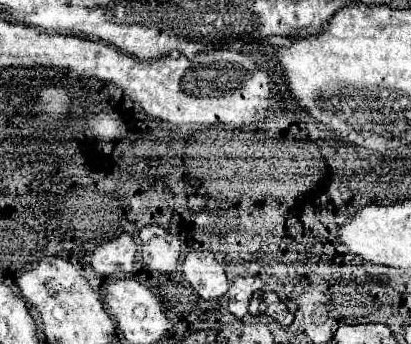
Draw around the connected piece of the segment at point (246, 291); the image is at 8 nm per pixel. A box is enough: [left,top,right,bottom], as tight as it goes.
[228,276,264,318]

